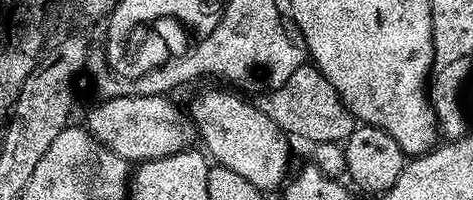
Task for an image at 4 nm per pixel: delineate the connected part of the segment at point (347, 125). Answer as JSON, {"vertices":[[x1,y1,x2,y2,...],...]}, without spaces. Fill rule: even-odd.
{"vertices":[[303,64,280,84,280,88,262,90,253,95,254,107,272,124,282,129,283,134,293,136,295,139,303,138,309,144,319,142,345,143,346,137,352,133,356,125,354,113,344,104,344,100,332,88,328,76,324,76,313,64],[295,134,295,135,294,135]]}

